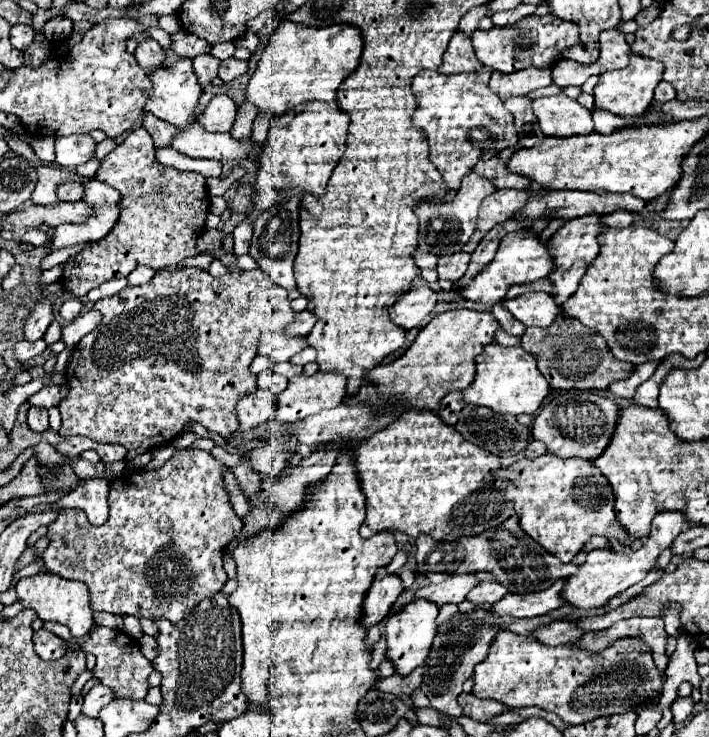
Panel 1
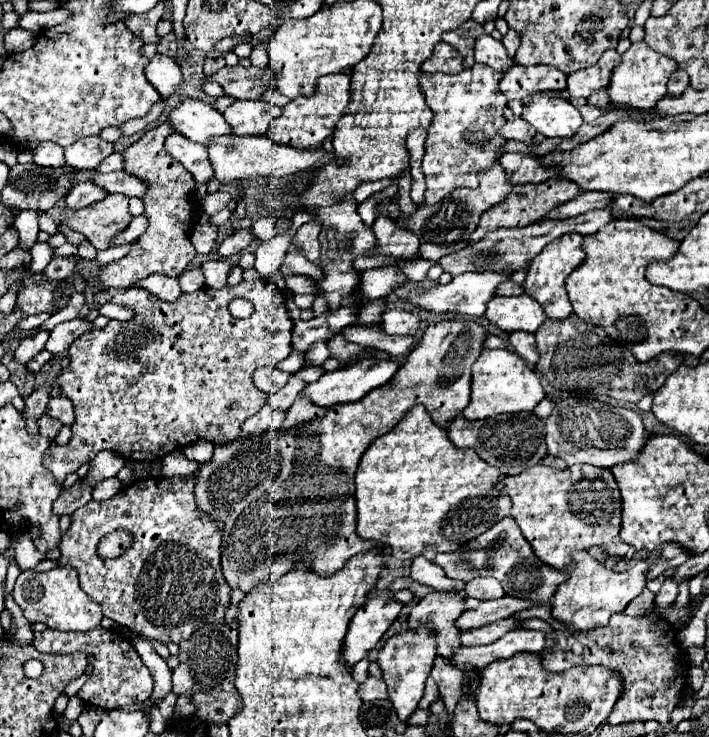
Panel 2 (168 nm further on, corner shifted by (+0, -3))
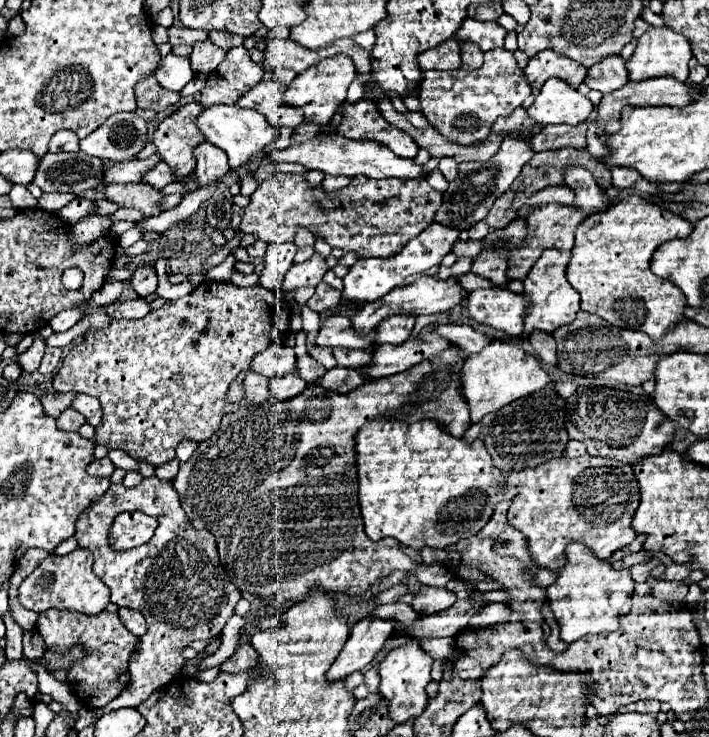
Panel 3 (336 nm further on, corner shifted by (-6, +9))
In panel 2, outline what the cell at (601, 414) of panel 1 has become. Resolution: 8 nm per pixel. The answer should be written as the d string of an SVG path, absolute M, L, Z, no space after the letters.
M560 400L546 420L548 454L562 458L568 466L592 464L600 468L612 468L616 464L634 460L646 438L648 434L644 430L642 418L634 410L610 406L600 400Z

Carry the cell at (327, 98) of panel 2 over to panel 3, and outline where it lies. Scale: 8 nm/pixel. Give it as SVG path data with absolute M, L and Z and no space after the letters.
M336 54L336 56L324 58L322 62L306 68L304 72L300 72L292 80L292 84L286 88L284 100L288 106L302 108L306 114L306 122L316 122L316 124L326 126L330 122L330 118L334 116L336 108L346 100L346 90L354 78L356 78L356 68L354 68L350 56Z

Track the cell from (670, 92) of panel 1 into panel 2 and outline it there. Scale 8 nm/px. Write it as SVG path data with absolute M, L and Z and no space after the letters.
M674 72L668 80L668 94L670 96L680 96L688 88L688 74L686 72Z

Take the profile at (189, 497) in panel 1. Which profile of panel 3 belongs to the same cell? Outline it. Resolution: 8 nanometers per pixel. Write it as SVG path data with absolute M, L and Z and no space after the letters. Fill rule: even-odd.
M156 476L144 478L142 484L134 488L112 484L104 498L78 518L74 538L80 548L88 548L94 554L94 574L108 584L112 602L140 610L148 622L148 632L138 638L130 656L128 670L132 684L98 710L98 716L102 716L110 710L142 704L154 690L170 684L184 666L182 650L194 640L214 640L234 614L234 606L242 594L220 566L214 536L206 530L192 530L180 506L178 492L170 482L158 480ZM126 510L142 510L154 516L158 528L150 542L130 550L114 550L108 540L110 526L114 518Z

